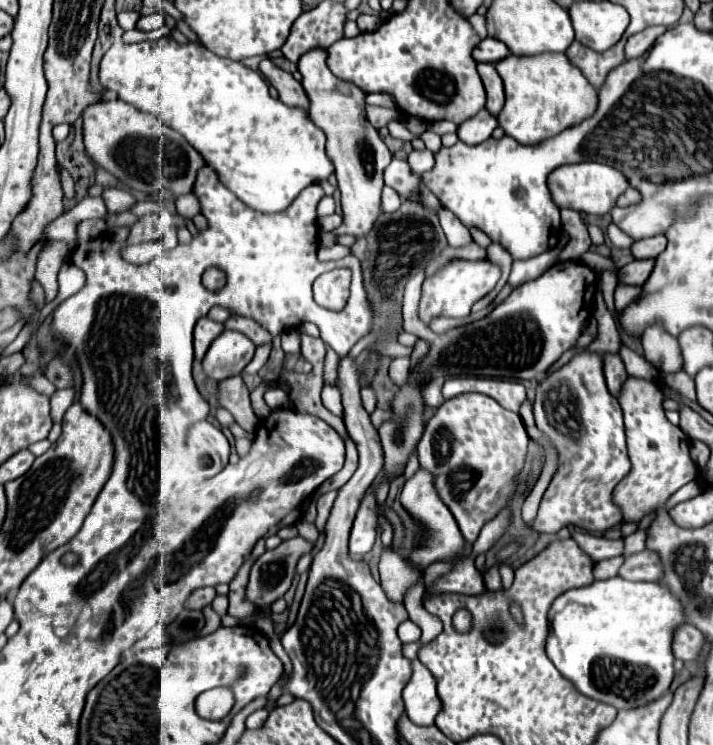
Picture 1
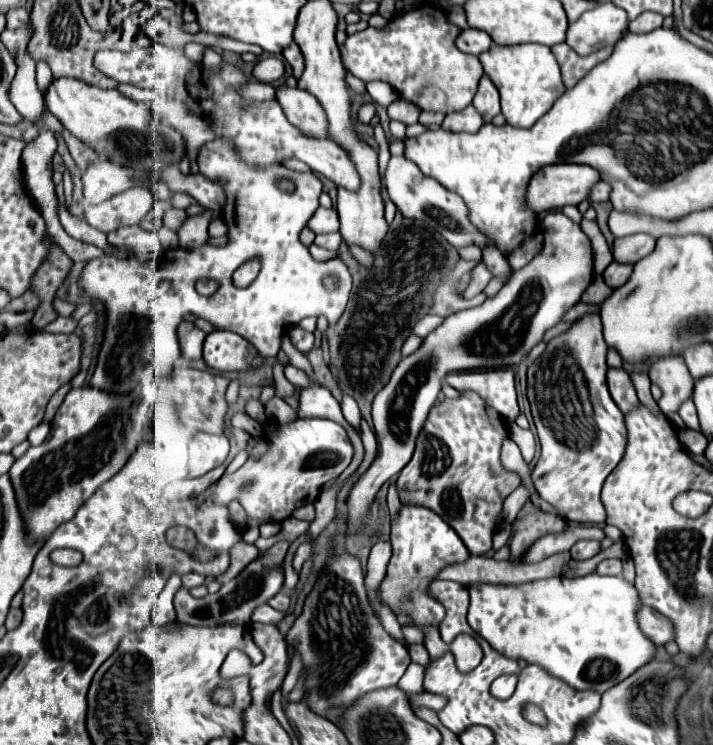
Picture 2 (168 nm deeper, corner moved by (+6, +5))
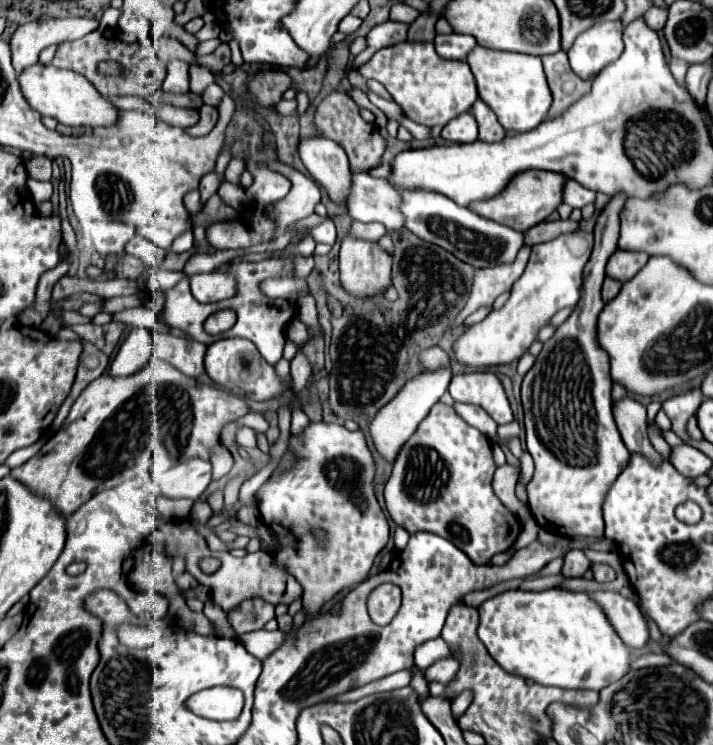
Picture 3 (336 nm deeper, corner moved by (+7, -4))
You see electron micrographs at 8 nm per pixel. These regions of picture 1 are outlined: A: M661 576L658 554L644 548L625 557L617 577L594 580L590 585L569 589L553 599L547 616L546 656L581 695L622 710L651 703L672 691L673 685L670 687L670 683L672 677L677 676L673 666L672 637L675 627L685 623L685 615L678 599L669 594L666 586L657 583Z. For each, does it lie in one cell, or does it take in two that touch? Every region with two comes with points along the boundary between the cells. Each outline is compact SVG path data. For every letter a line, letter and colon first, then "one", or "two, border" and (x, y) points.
A: two, border (618, 576), (634, 581), (656, 582)

